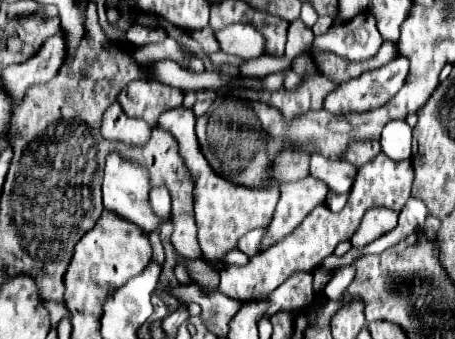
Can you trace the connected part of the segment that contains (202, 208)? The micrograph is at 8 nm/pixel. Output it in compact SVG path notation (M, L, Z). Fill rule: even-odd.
M173 108L165 114L161 114L157 126L167 130L169 134L173 134L179 142L179 152L195 182L193 196L195 196L195 220L197 220L197 228L199 228L199 246L201 246L203 258L207 262L217 262L237 246L237 240L243 234L247 234L253 228L265 228L265 222L269 222L269 218L273 216L273 210L277 206L279 190L277 188L269 188L269 190L247 188L241 184L233 184L233 182L221 178L219 174L215 174L199 148L199 142L195 136L195 116L191 110Z

